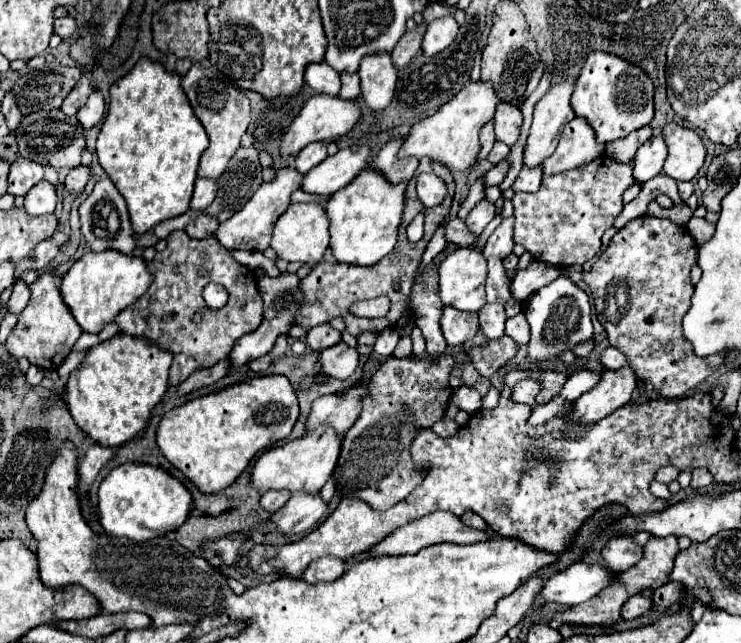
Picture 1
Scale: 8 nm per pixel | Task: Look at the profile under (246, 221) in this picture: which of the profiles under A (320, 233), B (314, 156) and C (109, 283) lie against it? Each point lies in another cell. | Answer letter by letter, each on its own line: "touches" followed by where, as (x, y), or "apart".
A: touches (275, 223)
B: touches (297, 168)
C: apart

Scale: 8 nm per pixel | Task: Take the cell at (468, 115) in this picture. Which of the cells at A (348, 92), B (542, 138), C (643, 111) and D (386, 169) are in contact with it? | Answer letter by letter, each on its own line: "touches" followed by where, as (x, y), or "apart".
A: apart
B: apart
C: apart
D: touches (407, 157)

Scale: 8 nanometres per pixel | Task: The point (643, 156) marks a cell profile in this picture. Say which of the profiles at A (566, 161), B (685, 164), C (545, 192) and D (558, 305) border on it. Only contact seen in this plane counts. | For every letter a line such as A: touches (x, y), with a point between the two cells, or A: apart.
A: apart
B: touches (666, 152)
C: touches (632, 172)
D: apart

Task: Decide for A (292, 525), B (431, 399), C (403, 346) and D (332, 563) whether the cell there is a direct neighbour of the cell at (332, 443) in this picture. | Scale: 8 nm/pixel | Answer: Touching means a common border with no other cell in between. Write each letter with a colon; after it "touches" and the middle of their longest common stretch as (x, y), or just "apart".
A: touches (305, 492)
B: touches (337, 457)
C: apart
D: apart

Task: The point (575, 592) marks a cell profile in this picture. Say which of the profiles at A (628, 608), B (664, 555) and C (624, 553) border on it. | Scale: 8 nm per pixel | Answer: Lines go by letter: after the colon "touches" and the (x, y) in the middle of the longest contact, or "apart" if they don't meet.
A: apart
B: touches (592, 596)
C: touches (606, 567)

